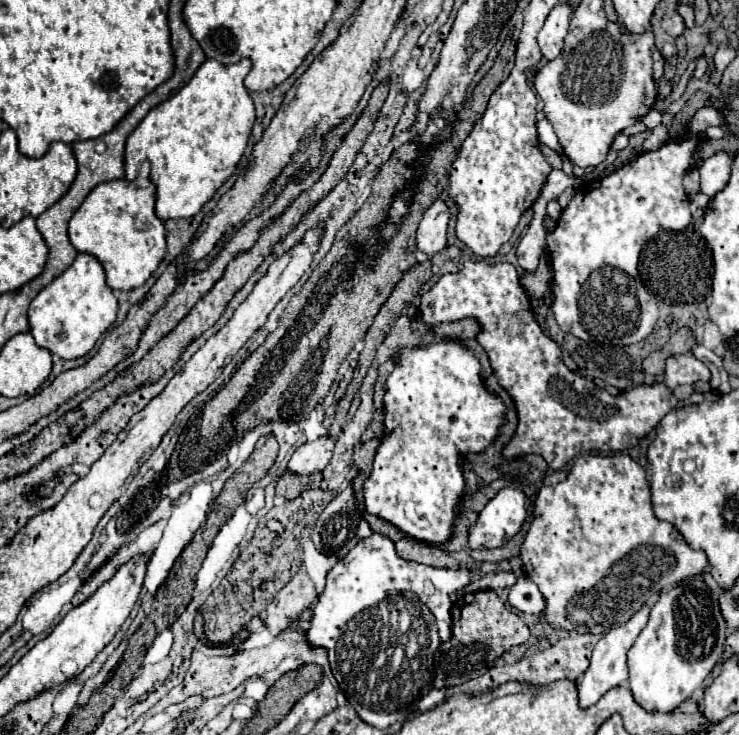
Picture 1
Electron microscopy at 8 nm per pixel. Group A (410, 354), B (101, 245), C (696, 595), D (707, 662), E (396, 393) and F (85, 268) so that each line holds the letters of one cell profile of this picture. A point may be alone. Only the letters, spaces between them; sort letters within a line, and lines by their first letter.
A E
B
C D
F

